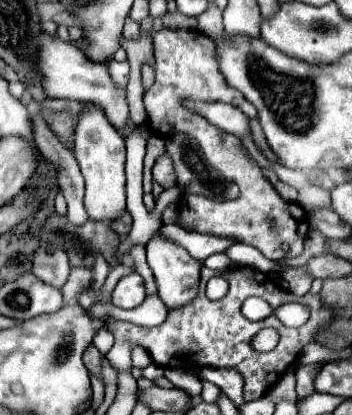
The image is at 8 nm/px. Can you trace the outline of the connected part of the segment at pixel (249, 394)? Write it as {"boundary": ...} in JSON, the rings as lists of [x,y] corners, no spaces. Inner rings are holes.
{"boundary":[[[202,267],[198,295],[190,303],[168,311],[168,317],[162,325],[140,327],[140,325],[134,325],[134,323],[112,319],[108,323],[108,331],[114,335],[114,345],[112,345],[112,349],[108,351],[106,357],[108,357],[108,361],[112,363],[114,369],[130,371],[130,367],[132,367],[132,361],[130,361],[132,347],[140,345],[152,355],[154,363],[162,365],[162,367],[192,369],[192,361],[194,361],[196,367],[234,367],[244,377],[244,399],[258,399],[272,385],[276,385],[276,379],[284,375],[282,371],[286,371],[298,359],[300,349],[330,319],[332,319],[332,315],[320,303],[318,295],[306,293],[304,297],[296,297],[294,293],[280,289],[268,275],[264,275],[258,269],[234,267],[234,269],[226,269],[226,271],[212,271],[208,267]],[[212,275],[222,275],[230,283],[228,293],[220,301],[210,301],[204,295],[206,281]],[[250,295],[258,295],[258,297],[266,299],[270,305],[284,305],[284,303],[292,303],[292,301],[306,303],[310,307],[310,319],[302,327],[286,327],[278,321],[276,315],[270,315],[262,321],[250,321],[242,315],[242,303]],[[262,327],[276,327],[278,333],[280,333],[280,343],[278,343],[276,349],[272,349],[272,353],[256,353],[250,347],[250,337],[256,335]]]}

